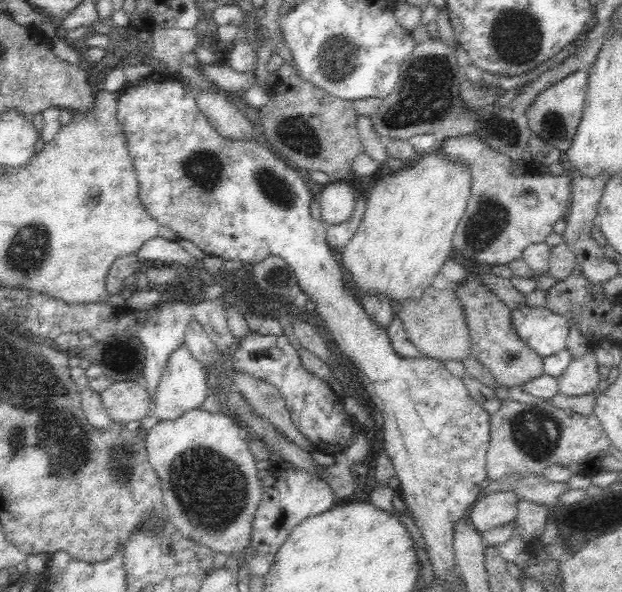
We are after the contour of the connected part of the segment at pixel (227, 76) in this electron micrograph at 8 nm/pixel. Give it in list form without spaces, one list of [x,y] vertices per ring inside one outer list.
[[[225,62],[203,65],[200,72],[222,93],[241,92],[241,90],[245,92],[257,83],[254,72],[235,74]]]

